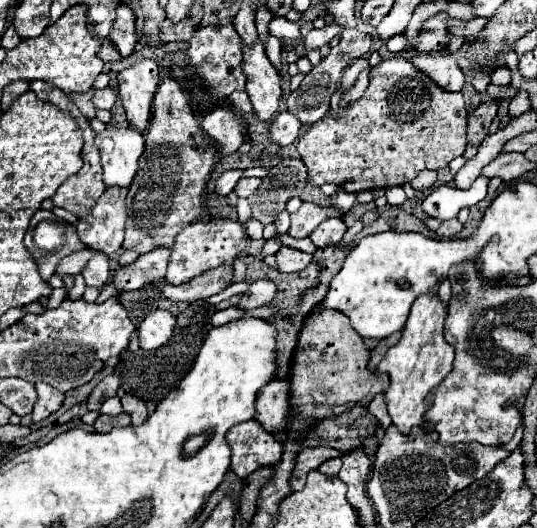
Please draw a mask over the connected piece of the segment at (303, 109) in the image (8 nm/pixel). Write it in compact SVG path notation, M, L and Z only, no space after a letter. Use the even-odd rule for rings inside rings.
M344 30L340 34L340 42L330 50L330 54L318 64L314 66L302 80L302 84L298 86L296 92L290 92L290 96L286 98L286 106L288 106L288 112L292 116L296 116L302 124L312 124L316 120L320 120L328 108L330 108L330 96L336 92L338 84L340 84L340 76L342 76L342 70L352 64L356 58L362 58L368 50L370 50L372 42L370 42L370 34L366 32L360 32L360 30Z

